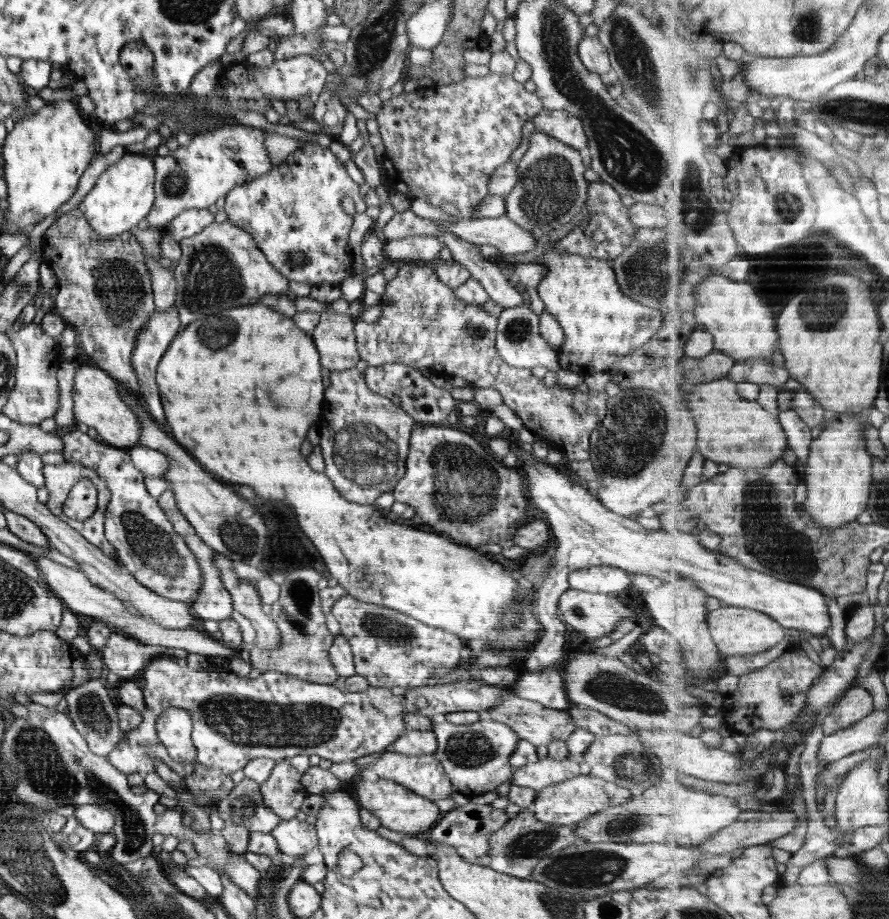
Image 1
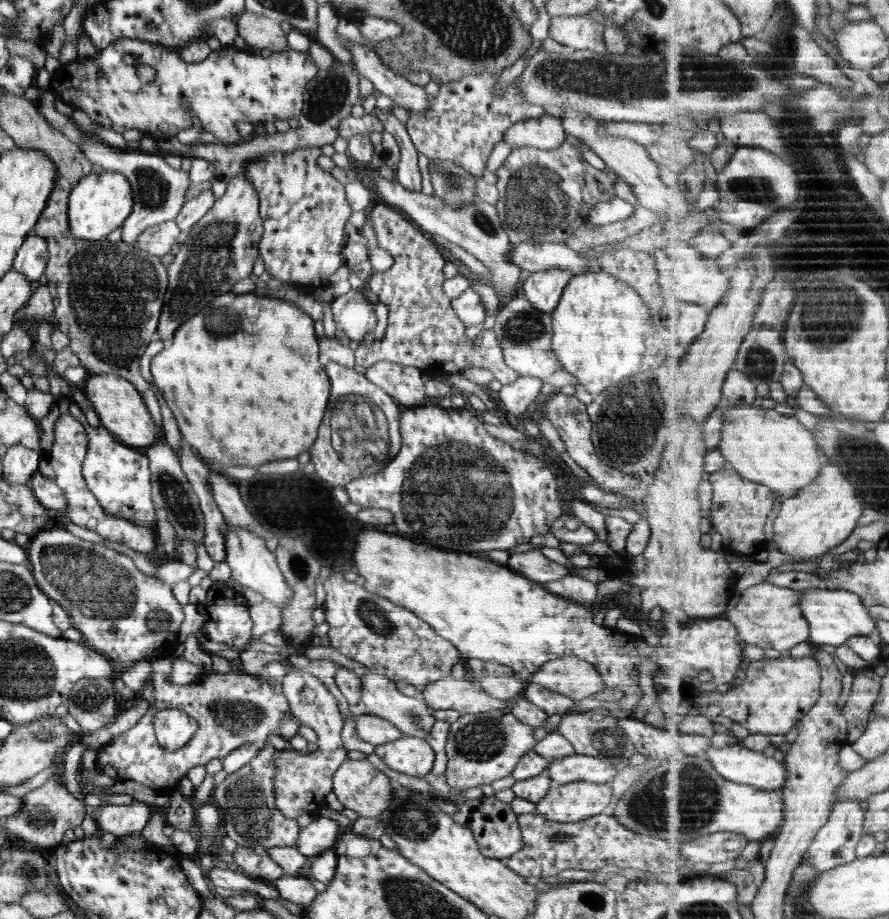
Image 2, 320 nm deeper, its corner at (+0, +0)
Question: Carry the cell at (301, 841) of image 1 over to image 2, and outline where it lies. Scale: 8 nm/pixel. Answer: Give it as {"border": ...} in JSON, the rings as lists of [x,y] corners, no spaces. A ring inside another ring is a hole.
{"border":[[[316,814],[308,826],[301,828],[296,848],[302,856],[314,858],[334,848],[342,832],[336,821]]]}

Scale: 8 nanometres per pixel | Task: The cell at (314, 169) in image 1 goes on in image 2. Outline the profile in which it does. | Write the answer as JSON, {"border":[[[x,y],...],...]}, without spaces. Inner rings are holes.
{"border":[[[306,146],[294,152],[273,152],[254,158],[244,166],[242,176],[246,176],[249,183],[254,185],[259,198],[263,235],[258,248],[265,262],[265,277],[321,288],[328,286],[328,277],[345,265],[340,250],[349,246],[344,226],[353,210],[346,200],[345,186],[336,181],[331,172],[324,172],[316,164],[321,154],[320,147]]]}

